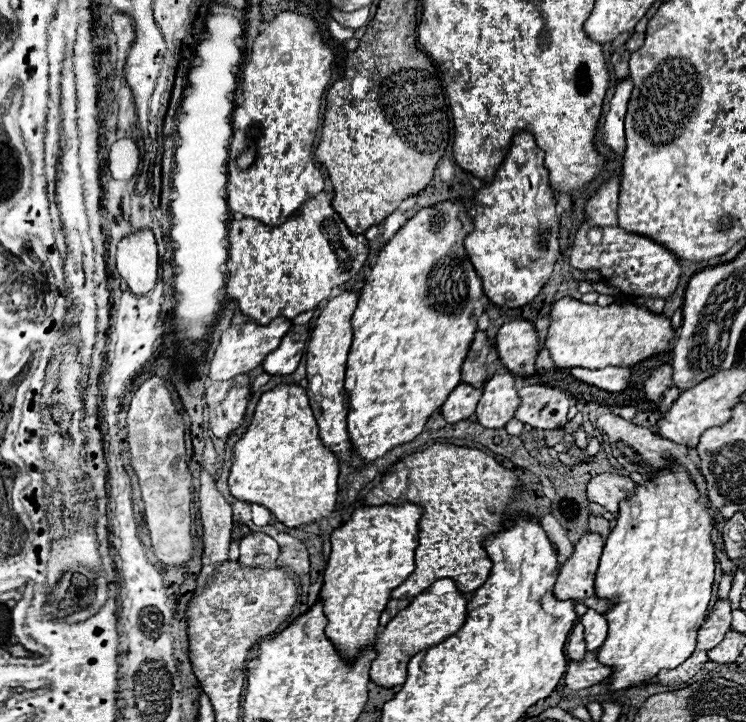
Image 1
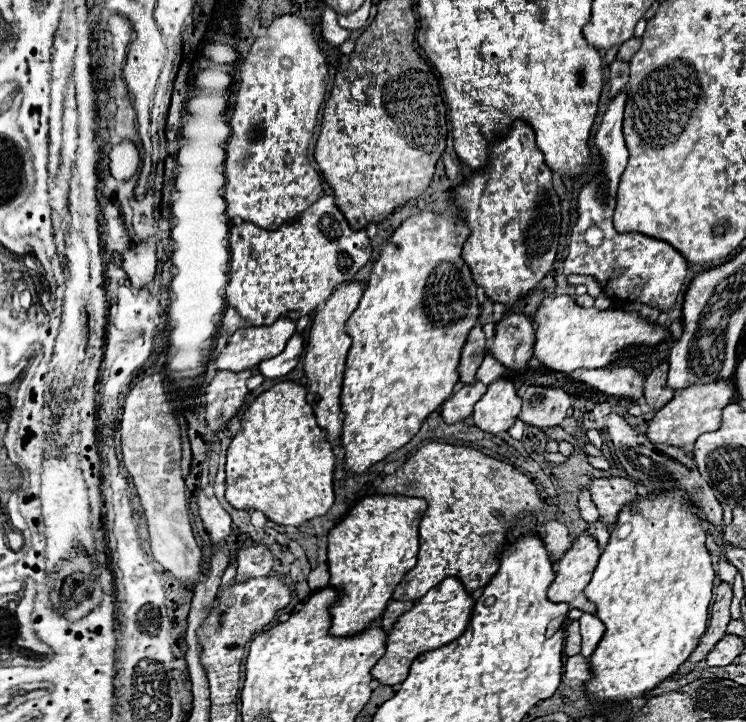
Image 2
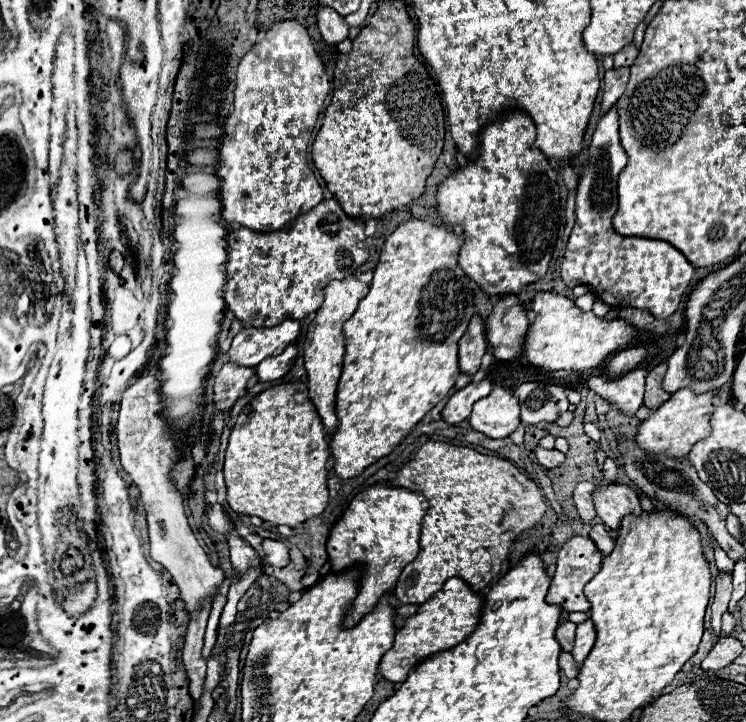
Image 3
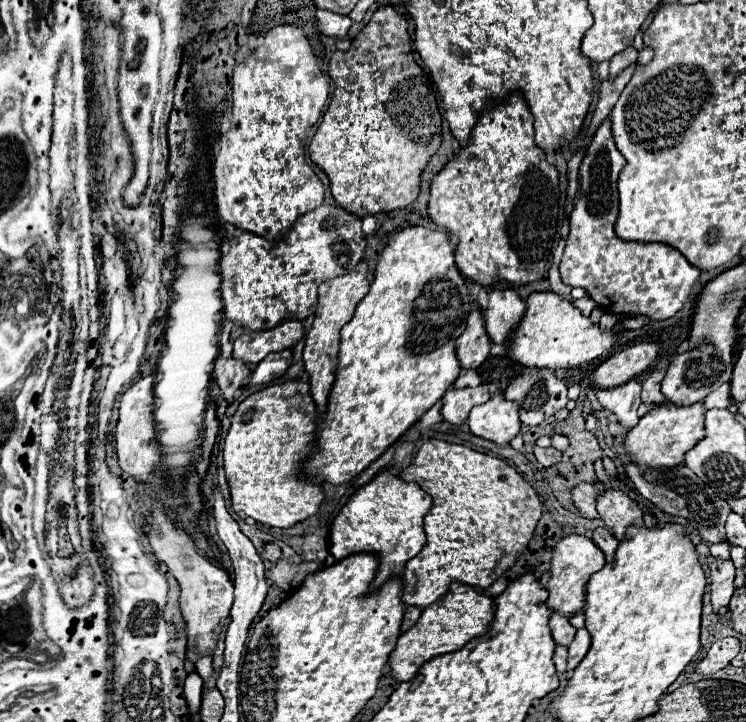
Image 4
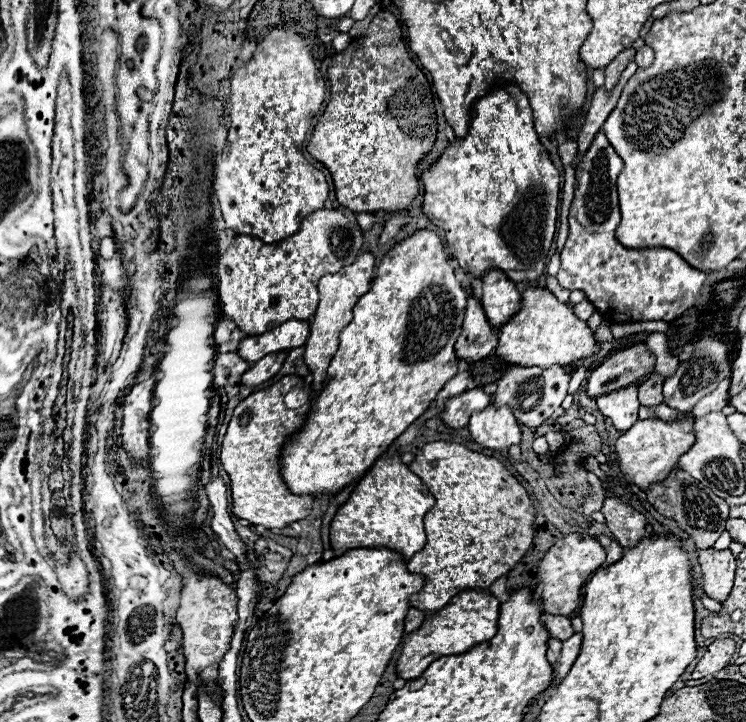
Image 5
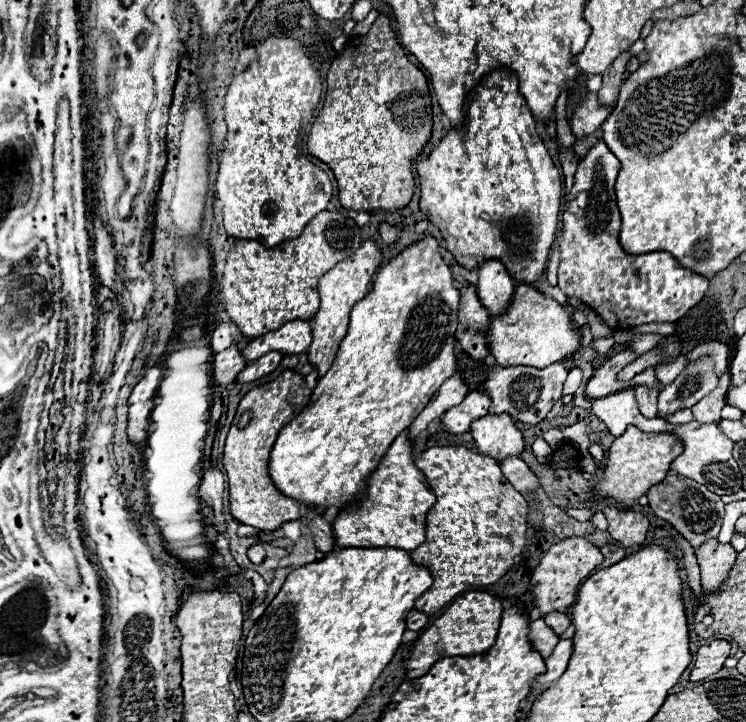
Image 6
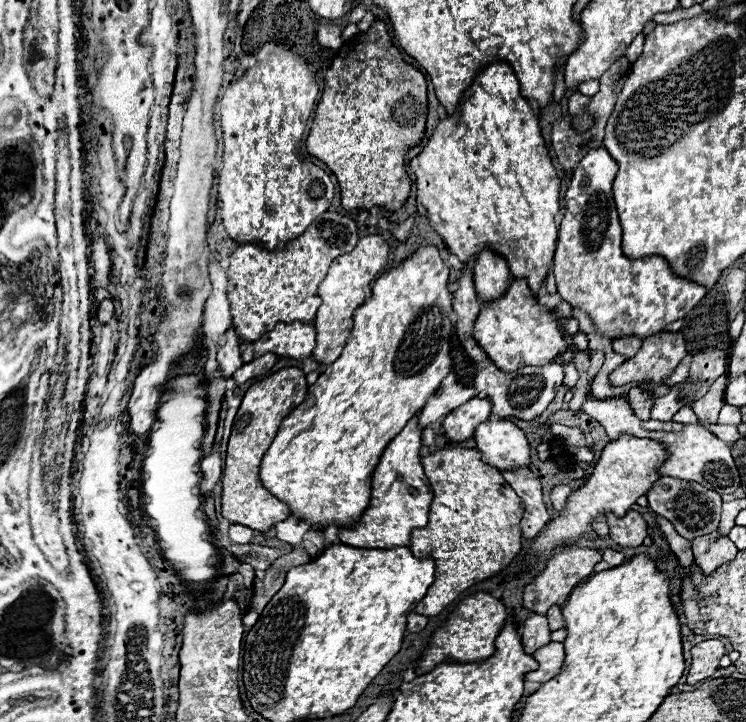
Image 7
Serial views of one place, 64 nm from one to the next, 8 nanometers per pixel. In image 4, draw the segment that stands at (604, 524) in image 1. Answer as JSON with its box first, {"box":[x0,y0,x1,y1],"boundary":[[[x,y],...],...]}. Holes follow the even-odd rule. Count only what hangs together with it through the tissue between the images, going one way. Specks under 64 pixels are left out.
{"box":[592,528,618,564],"boundary":[[[604,528],[594,530],[592,540],[594,540],[602,550],[604,550],[604,554],[606,554],[606,564],[612,564],[612,562],[614,562],[614,558],[616,558],[618,540],[616,540],[608,530],[604,530]]]}

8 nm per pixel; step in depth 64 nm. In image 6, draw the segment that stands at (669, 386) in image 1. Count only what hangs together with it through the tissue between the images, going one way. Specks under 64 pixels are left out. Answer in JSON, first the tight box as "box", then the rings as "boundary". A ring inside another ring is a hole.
{"box":[634,386,658,418],"boundary":[[[636,386],[634,388],[634,398],[638,404],[638,410],[642,416],[646,418],[654,418],[656,416],[656,404],[658,404],[658,390],[648,390],[644,386]]]}

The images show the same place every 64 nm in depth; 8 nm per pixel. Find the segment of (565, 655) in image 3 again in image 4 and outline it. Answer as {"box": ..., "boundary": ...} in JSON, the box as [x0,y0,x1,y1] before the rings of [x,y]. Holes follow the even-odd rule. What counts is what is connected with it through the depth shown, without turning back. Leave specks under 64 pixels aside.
{"box":[552,644,566,674],"boundary":[[[556,644],[552,660],[554,660],[556,670],[558,670],[560,674],[564,674],[564,672],[566,672],[566,652],[564,652],[564,646],[562,646],[562,644]]]}

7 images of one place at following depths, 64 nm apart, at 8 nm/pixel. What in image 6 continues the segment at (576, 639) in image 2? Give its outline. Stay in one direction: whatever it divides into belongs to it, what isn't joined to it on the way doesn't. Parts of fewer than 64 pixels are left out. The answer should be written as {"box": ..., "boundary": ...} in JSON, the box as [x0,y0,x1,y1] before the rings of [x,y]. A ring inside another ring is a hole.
{"box":[544,612,570,634],"boundary":[[[550,612],[544,616],[544,620],[556,634],[562,634],[570,626],[570,618],[564,612]]]}

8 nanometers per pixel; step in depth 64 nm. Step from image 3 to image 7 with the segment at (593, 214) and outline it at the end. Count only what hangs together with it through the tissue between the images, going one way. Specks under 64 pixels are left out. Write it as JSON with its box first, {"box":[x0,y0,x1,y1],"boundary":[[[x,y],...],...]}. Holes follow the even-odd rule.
{"box":[554,148,706,338],"boundary":[[[604,148],[586,154],[574,168],[564,194],[566,216],[560,222],[560,240],[554,258],[556,288],[574,310],[590,316],[594,332],[614,338],[648,338],[666,324],[684,318],[706,294],[704,286],[672,274],[660,256],[628,260],[622,254],[622,228],[612,200],[612,180],[618,164]]]}

